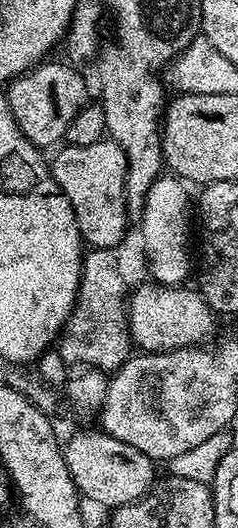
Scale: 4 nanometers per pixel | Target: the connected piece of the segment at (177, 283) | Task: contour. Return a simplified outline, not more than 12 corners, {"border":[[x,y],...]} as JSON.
{"border":[[176,176],[147,193],[139,223],[149,273],[181,287],[195,261],[195,209]]}

